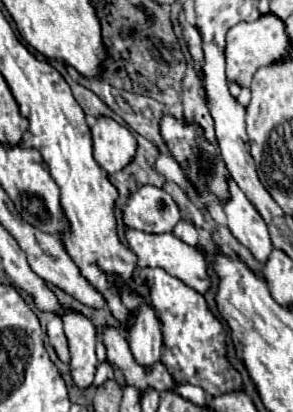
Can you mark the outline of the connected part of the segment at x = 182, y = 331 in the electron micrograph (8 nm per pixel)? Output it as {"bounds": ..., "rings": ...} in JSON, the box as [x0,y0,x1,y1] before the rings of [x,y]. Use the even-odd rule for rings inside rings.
{"bounds":[122,268,242,396],"rings":[[[140,268],[134,272],[130,294],[122,294],[122,302],[130,306],[130,310],[138,312],[138,306],[146,302],[146,306],[154,306],[158,320],[162,322],[162,364],[178,382],[190,382],[202,386],[206,396],[218,396],[226,390],[240,390],[242,376],[230,366],[226,360],[226,336],[222,332],[220,322],[206,306],[206,300],[194,288],[188,288],[182,280],[170,276],[162,268]],[[148,284],[148,294],[140,294],[138,288]]]}

